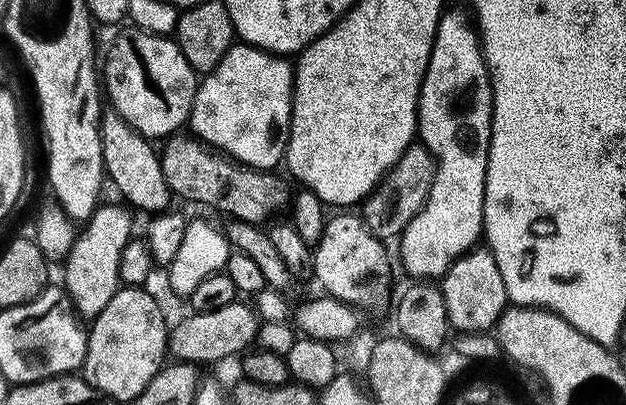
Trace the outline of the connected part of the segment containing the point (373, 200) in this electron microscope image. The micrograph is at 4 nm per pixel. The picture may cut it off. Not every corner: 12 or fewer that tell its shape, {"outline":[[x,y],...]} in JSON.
{"outline":[[415,141],[366,196],[360,215],[397,240],[432,189],[434,158]]}

